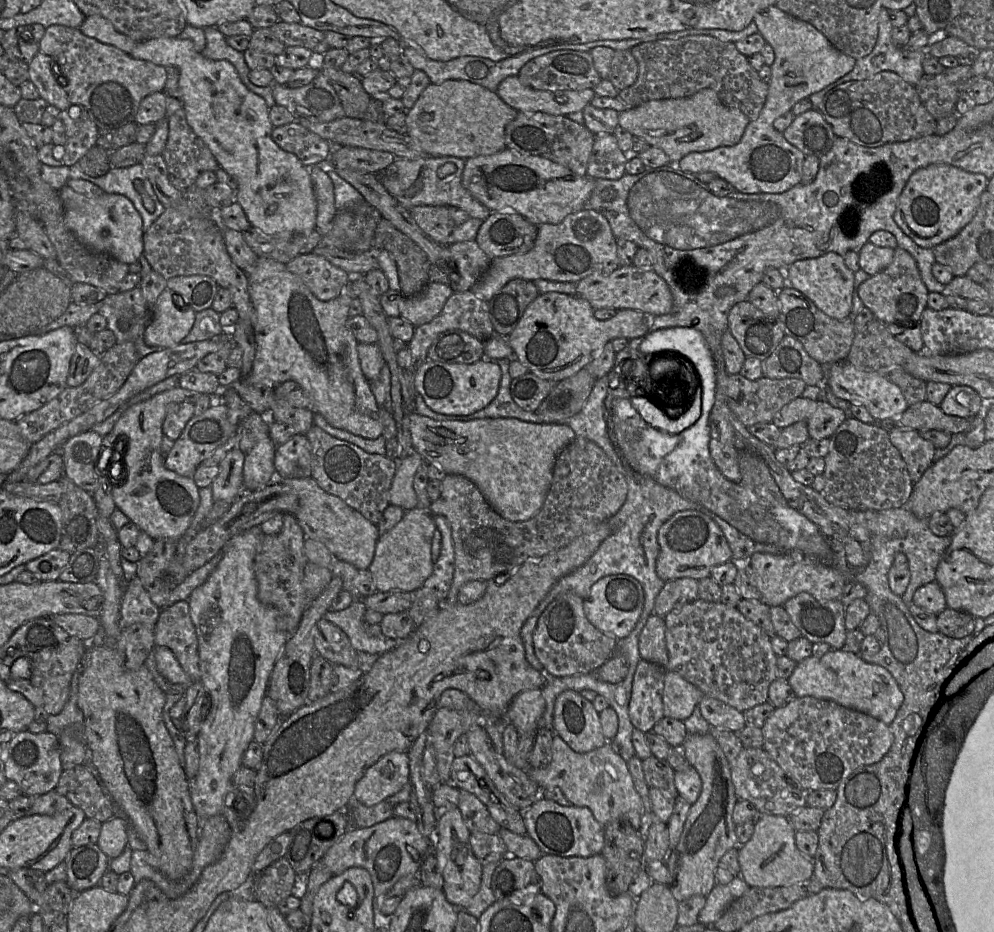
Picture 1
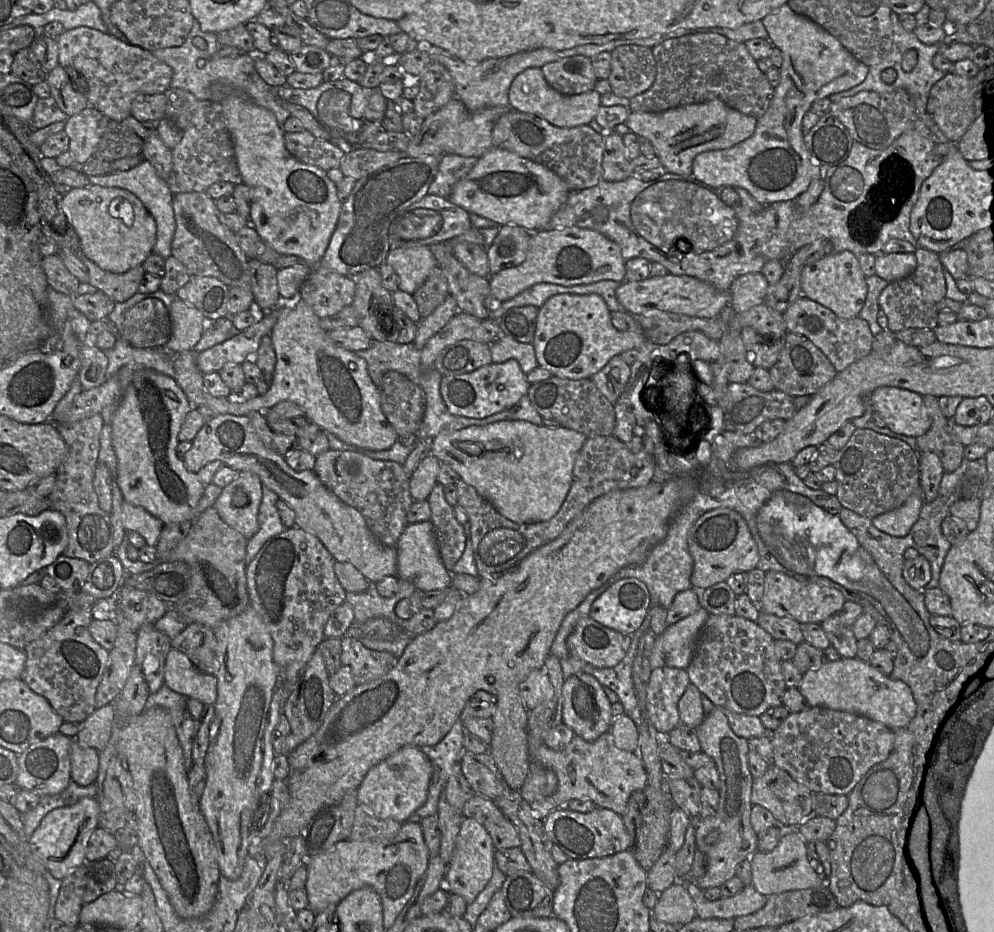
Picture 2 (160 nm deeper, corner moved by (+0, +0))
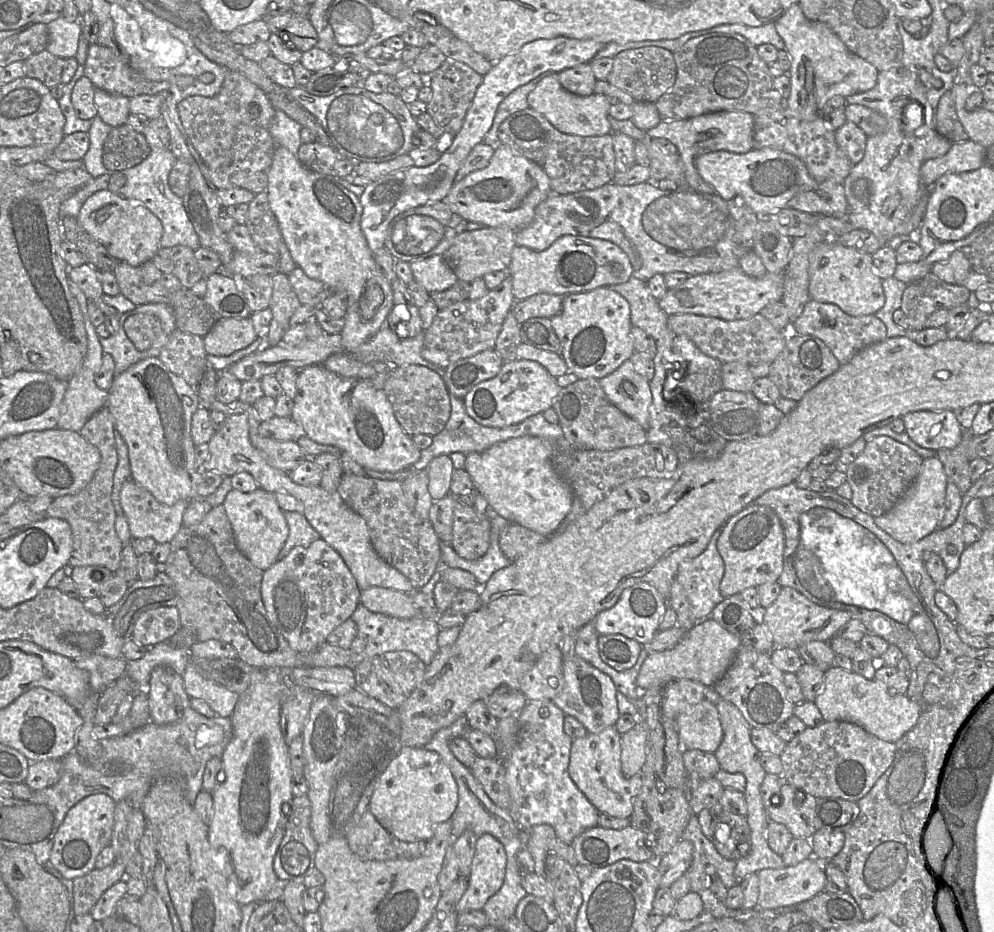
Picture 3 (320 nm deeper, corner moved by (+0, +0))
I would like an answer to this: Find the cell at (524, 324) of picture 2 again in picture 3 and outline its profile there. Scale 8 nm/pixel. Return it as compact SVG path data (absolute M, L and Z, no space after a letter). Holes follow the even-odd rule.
M534 317L520 324L522 343L561 355L561 342L552 327L551 319Z

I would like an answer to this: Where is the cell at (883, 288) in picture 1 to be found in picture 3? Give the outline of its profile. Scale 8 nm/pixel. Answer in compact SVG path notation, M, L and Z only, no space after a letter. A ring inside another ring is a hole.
M932 272L907 284L900 309L912 330L922 330L928 317L939 309L951 309L973 301L973 293L961 284L949 284Z

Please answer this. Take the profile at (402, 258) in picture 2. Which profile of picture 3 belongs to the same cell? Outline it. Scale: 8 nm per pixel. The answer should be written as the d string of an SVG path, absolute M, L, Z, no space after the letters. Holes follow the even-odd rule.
M442 255L414 261L409 265L414 281L423 286L429 293L444 291L458 280Z

